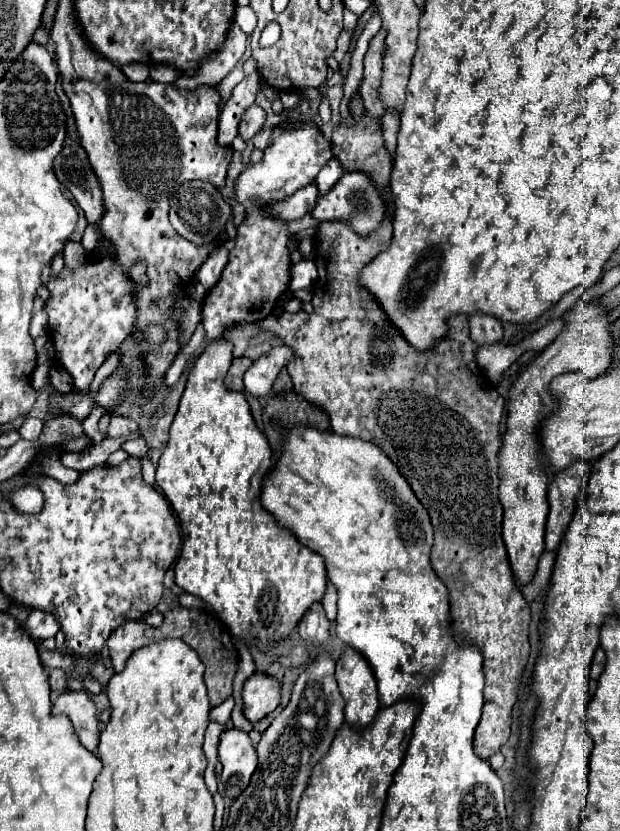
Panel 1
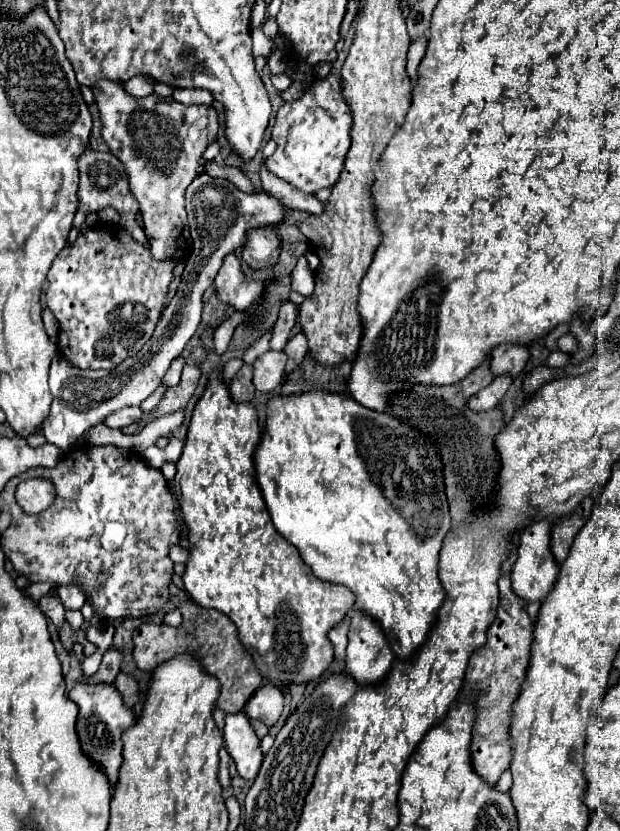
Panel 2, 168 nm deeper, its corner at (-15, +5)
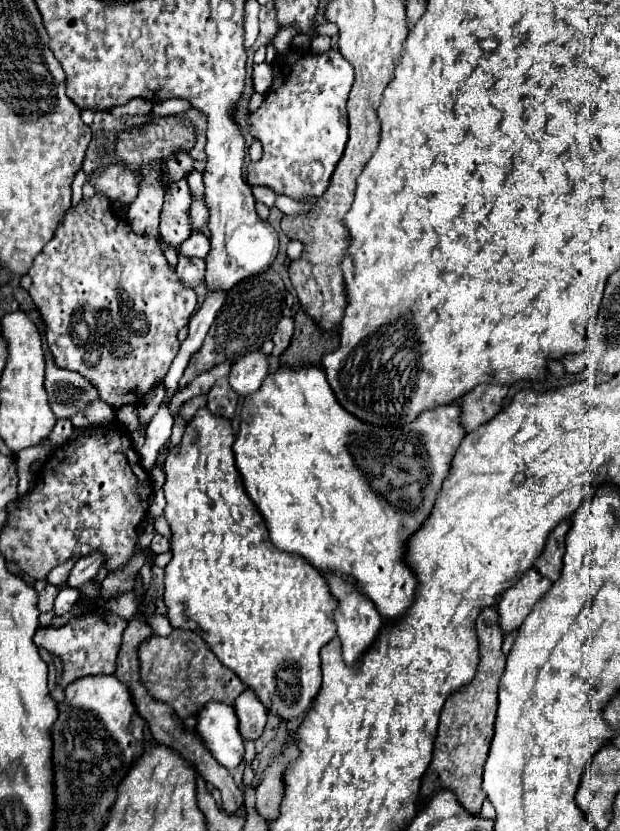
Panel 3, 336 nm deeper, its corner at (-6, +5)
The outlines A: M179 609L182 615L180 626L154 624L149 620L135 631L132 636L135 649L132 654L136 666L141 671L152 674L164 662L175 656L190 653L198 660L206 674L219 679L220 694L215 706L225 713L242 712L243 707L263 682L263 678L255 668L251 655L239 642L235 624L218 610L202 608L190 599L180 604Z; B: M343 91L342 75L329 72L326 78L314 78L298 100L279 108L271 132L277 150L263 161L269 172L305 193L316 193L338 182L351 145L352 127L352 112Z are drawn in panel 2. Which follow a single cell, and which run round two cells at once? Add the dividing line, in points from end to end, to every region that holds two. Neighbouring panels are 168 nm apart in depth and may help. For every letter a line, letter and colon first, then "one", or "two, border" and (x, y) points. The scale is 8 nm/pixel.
A: one
B: one

